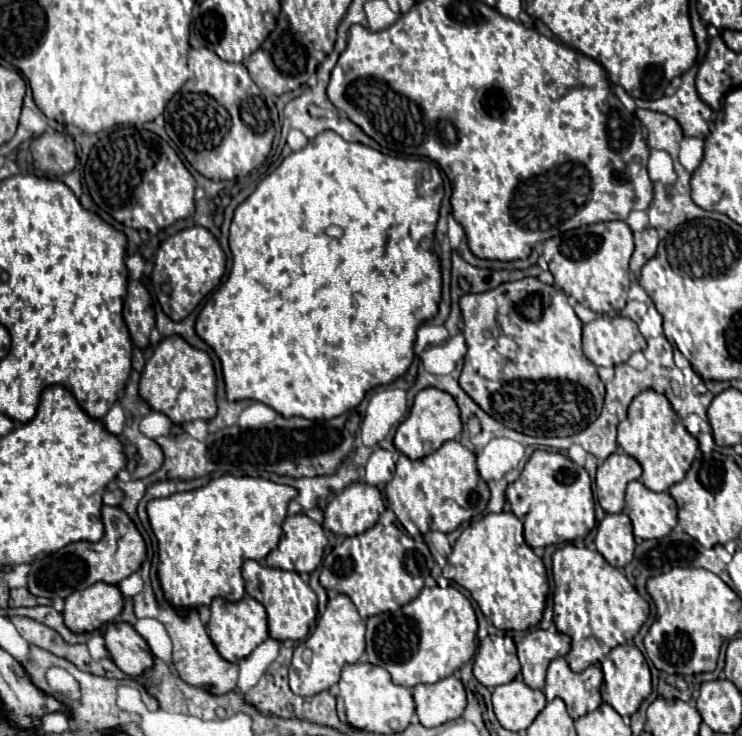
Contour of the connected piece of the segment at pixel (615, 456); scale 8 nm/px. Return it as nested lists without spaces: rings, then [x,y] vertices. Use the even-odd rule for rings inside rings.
[[[612,453],[596,473],[596,497],[606,513],[620,513],[624,509],[624,491],[630,481],[642,475],[640,463],[626,453]]]

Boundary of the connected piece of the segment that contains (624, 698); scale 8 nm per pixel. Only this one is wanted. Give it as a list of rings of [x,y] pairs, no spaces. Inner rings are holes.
[[[618,645],[608,653],[606,659],[601,663],[601,668],[604,678],[601,689],[603,702],[612,705],[622,717],[630,717],[632,713],[636,713],[640,703],[652,693],[650,669],[640,649],[636,645]]]

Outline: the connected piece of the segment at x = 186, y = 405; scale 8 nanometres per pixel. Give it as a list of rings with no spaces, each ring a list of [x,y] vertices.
[[[166,337],[162,339],[156,347],[152,357],[146,361],[146,367],[142,371],[140,377],[140,397],[150,405],[150,409],[164,413],[172,423],[192,423],[196,419],[202,421],[210,421],[216,415],[216,373],[214,373],[214,365],[212,359],[206,351],[194,349],[190,347],[182,337]]]

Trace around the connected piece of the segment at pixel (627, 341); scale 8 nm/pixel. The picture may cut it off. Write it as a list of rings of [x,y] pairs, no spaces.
[[[620,311],[615,312],[620,315],[616,317],[598,317],[596,321],[592,321],[592,323],[588,323],[588,325],[582,327],[582,347],[584,347],[584,355],[596,367],[614,367],[614,365],[620,365],[620,363],[628,361],[628,357],[632,353],[646,349],[646,339],[638,331],[638,325],[632,319],[622,317]]]

